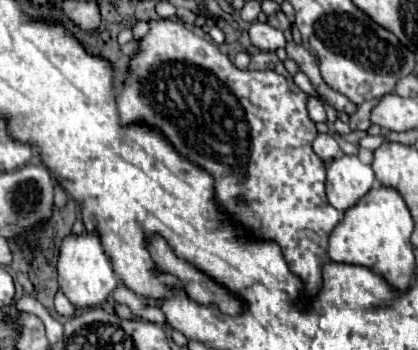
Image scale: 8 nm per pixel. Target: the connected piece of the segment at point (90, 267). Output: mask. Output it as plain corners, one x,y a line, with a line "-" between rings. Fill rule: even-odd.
70,234
64,238
60,248
60,258
58,258
58,286
60,292
64,292
78,310
94,308
104,300
108,300
112,290
118,286
118,278
96,234
82,234
82,236

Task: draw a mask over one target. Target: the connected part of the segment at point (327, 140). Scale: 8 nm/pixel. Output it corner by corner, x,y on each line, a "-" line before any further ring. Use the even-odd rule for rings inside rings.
318,134
316,140
314,140
314,144
312,144
312,148
314,148
314,152
316,152
324,162
334,160
336,154
338,154
338,150
340,150
340,148
338,148
338,142
334,140
332,134

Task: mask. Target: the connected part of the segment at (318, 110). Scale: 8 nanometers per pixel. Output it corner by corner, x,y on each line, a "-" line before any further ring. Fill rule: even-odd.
308,96
308,116
312,122
326,122
324,104
316,96

